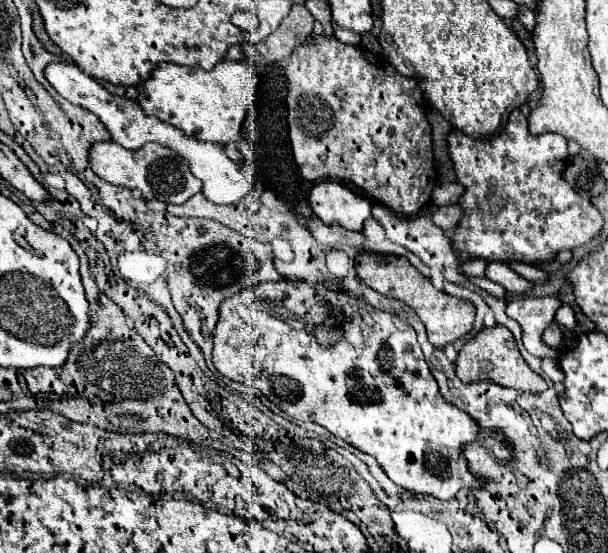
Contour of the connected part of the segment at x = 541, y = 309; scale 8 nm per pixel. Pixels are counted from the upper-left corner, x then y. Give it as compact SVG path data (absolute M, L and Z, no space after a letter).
M551 296L515 298L507 304L507 314L523 326L523 344L529 354L537 358L549 358L549 360L559 358L559 350L549 348L543 342L543 332L547 326L551 326L555 310L559 306L561 306L561 300Z

